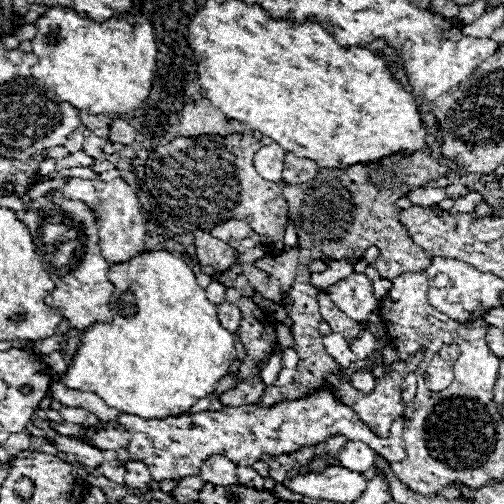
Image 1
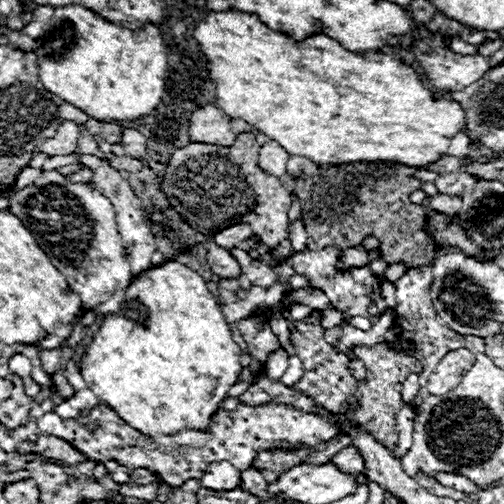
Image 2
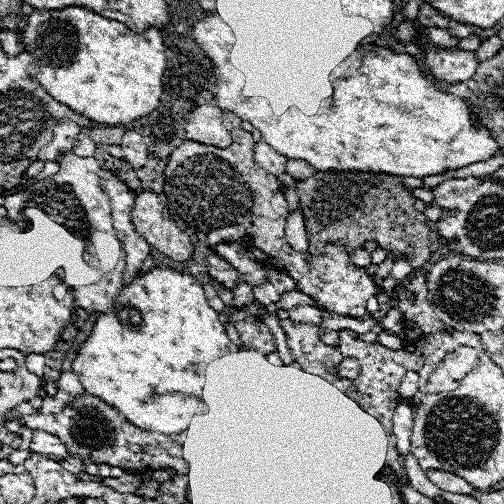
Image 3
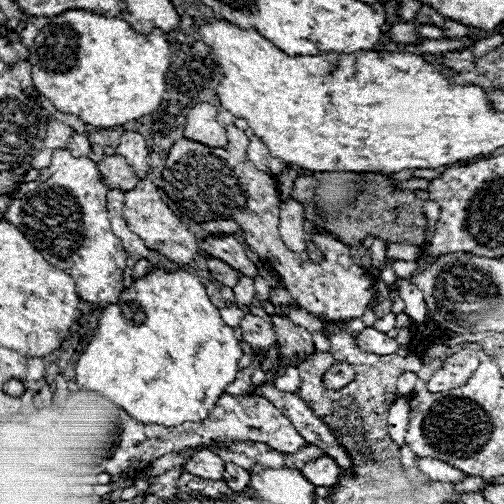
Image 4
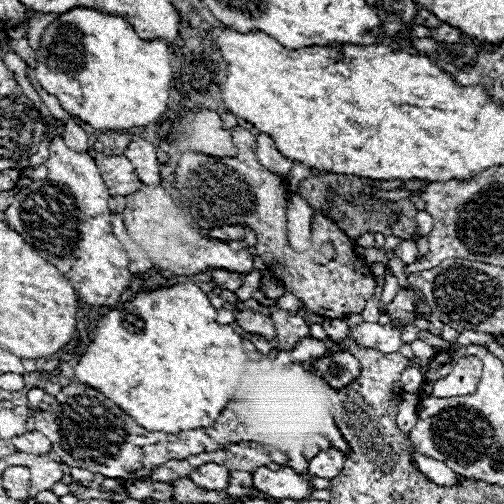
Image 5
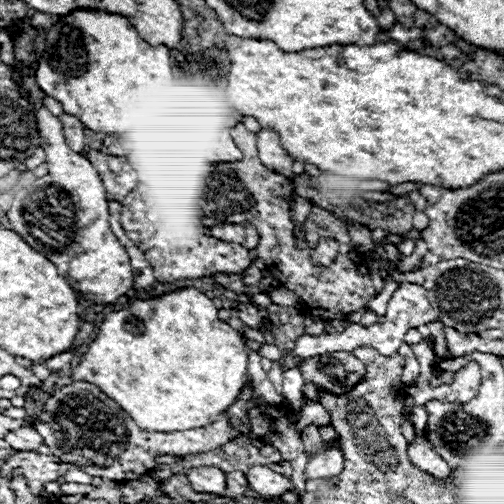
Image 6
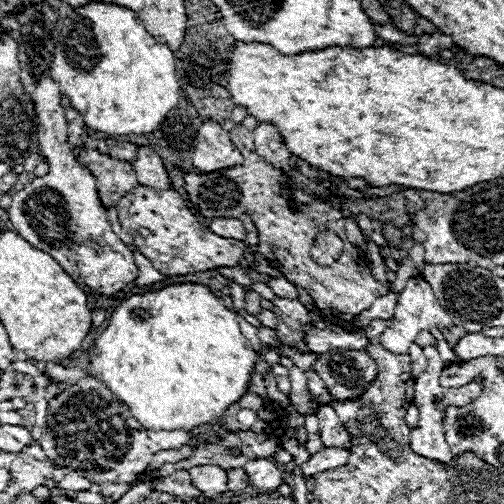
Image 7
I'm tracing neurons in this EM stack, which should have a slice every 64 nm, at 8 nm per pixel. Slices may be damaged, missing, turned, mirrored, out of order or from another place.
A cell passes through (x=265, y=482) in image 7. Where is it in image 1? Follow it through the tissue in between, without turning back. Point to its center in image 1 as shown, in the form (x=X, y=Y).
(x=337, y=484)

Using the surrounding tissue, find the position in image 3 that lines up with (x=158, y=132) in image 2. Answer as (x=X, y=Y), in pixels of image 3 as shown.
(x=153, y=130)

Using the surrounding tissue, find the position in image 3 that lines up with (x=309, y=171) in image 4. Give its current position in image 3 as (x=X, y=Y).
(x=315, y=170)

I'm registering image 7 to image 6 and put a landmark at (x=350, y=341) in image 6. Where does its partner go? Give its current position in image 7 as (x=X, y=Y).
(x=360, y=341)

